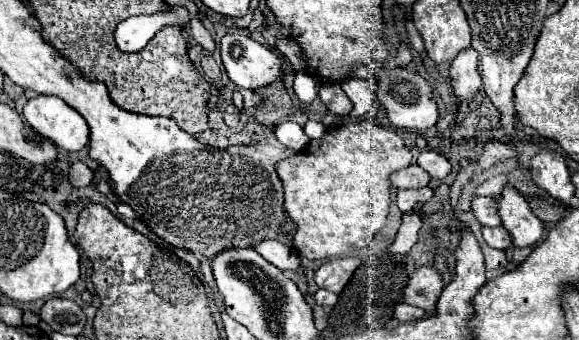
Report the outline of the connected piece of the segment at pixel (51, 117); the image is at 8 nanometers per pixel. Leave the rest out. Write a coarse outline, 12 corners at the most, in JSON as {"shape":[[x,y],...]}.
{"shape":[[55,95],[23,107],[27,123],[65,151],[89,145],[87,121]]}

